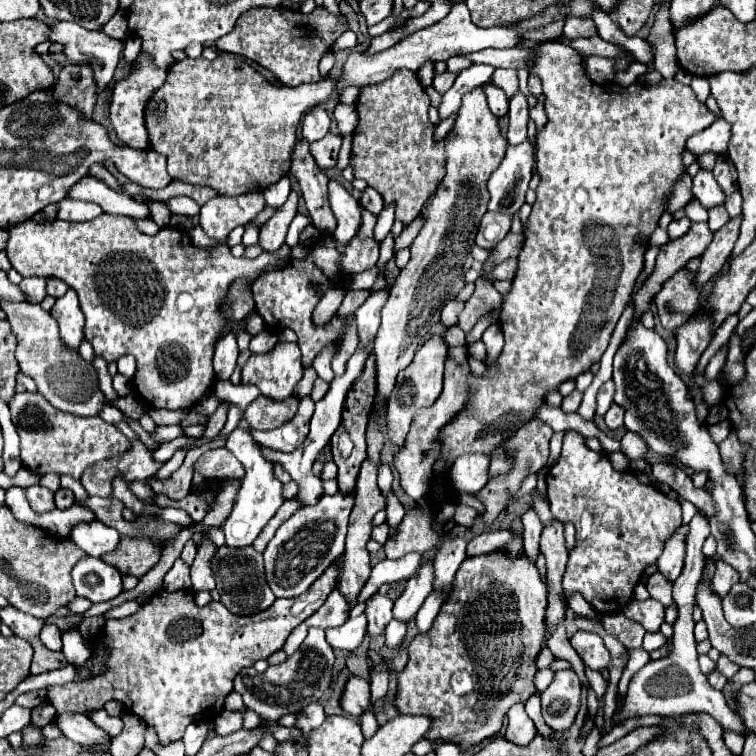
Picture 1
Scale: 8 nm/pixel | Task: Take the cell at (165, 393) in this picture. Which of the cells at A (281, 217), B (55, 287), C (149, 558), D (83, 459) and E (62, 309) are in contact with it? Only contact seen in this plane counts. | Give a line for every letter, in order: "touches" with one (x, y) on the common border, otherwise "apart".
A: touches (274, 250)
B: touches (61, 279)
C: apart
D: apart
E: touches (81, 310)

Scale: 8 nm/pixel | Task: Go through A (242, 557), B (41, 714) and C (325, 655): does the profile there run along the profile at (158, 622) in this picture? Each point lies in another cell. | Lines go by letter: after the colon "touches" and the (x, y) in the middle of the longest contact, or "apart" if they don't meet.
A: touches (245, 615)
B: touches (52, 705)
C: touches (238, 673)

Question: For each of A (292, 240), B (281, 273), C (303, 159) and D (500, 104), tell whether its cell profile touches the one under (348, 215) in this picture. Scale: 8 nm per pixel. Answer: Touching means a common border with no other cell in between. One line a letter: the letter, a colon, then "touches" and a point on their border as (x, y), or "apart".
A: apart
B: touches (352, 236)
C: touches (330, 208)
D: apart

